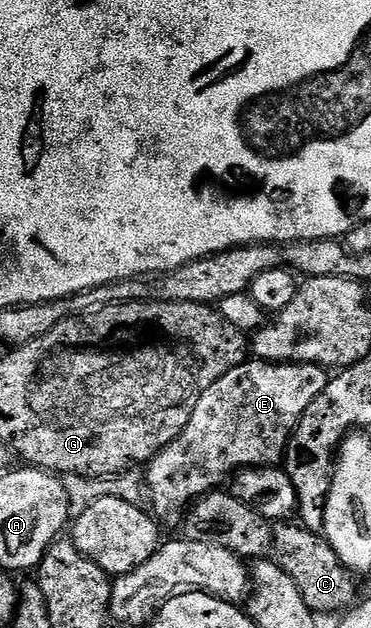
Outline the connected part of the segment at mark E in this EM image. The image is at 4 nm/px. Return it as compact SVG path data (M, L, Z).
M242 360L218 376L193 403L187 424L181 429L178 438L171 440L171 444L164 446L148 462L144 471L144 489L147 491L148 505L153 505L151 513L154 518L177 518L184 510L186 513L189 503L202 494L218 489L222 485L221 481L229 473L230 477L238 468L280 463L285 457L285 445L297 427L297 421L311 400L323 392L330 380L326 367L319 366L316 362L249 361Z

